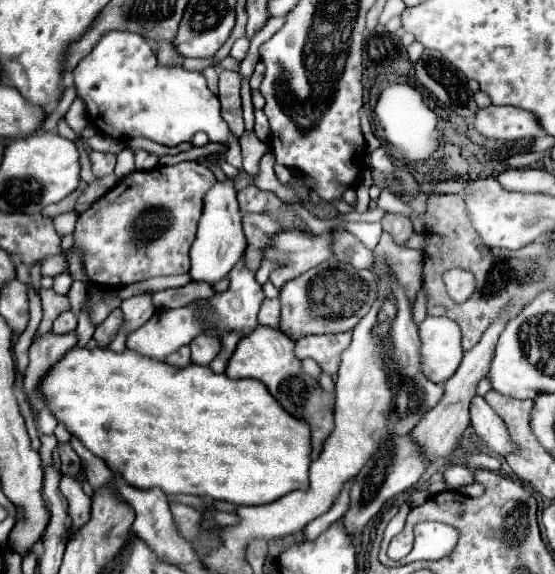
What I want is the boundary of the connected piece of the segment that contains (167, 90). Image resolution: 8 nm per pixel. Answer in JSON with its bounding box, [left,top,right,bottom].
[74,31,242,169]

